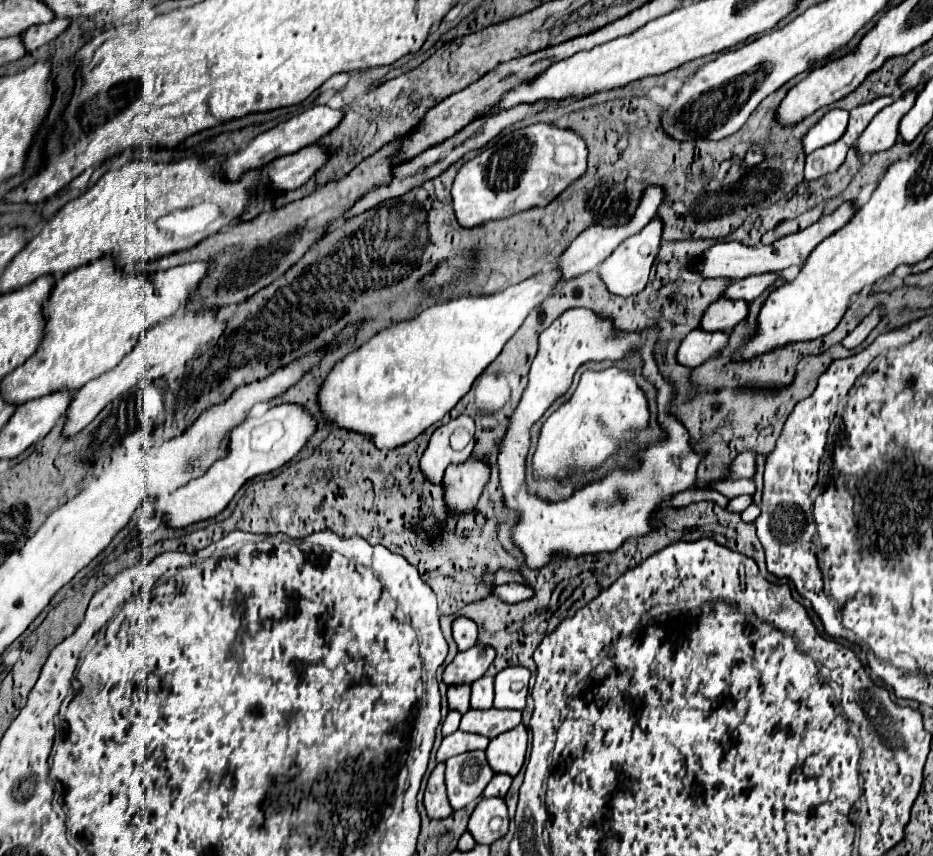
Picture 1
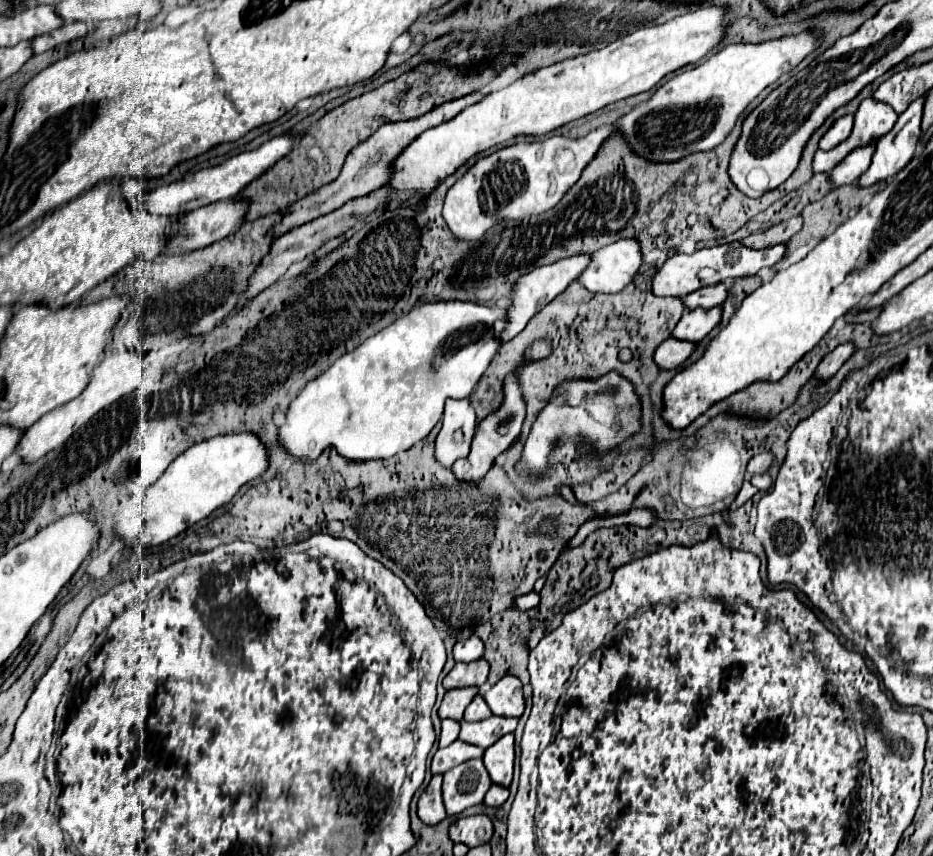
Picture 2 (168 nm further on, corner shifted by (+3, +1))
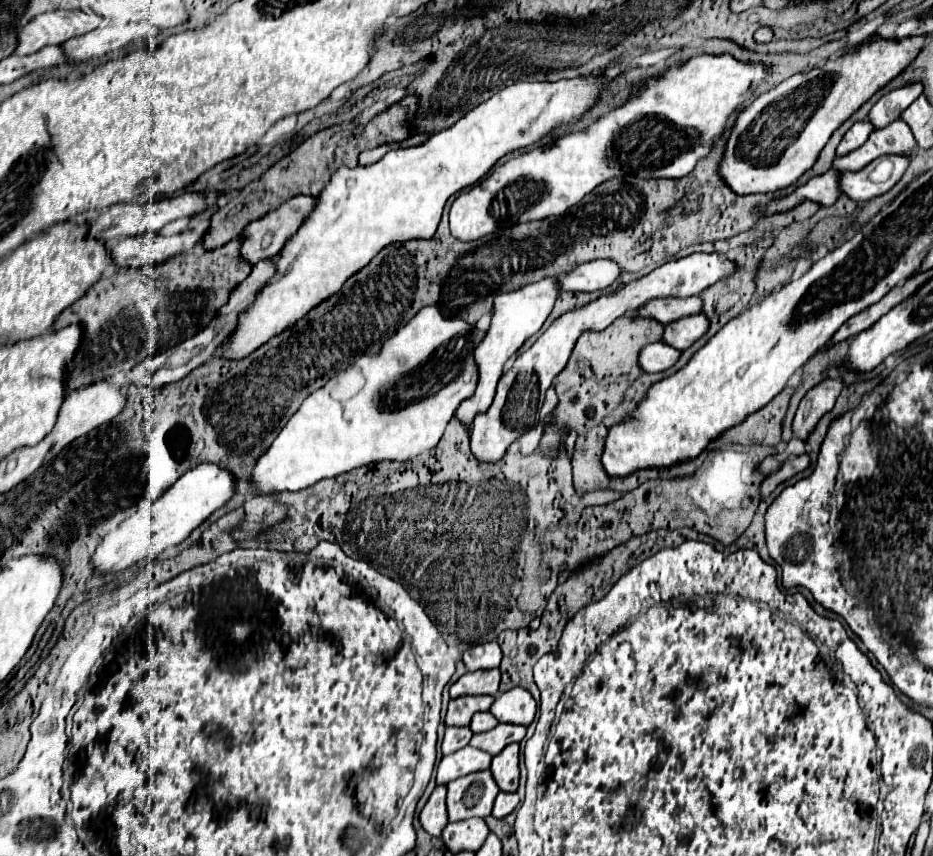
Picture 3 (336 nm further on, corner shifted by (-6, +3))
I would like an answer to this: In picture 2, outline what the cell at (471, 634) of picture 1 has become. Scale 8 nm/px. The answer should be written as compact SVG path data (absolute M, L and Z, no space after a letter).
M473 635L469 639L459 639L455 649L453 649L455 661L461 661L461 663L477 661L477 659L483 657L483 653L485 653L485 645L477 635Z

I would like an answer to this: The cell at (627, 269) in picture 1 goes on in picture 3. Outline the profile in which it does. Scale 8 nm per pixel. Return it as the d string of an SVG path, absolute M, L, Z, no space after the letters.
M596 259L584 265L578 265L574 271L566 273L560 279L562 291L600 291L610 287L618 277L622 269L614 261L608 259Z

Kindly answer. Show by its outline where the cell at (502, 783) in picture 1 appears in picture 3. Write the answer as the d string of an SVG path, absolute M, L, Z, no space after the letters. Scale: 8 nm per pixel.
M498 793L496 801L494 801L494 809L492 815L494 817L506 817L508 813L512 813L518 805L518 795L516 793Z

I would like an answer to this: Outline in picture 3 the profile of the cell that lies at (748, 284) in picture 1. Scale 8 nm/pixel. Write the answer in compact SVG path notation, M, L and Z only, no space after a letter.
M700 295L680 299L680 297L662 297L662 299L652 299L644 307L638 309L640 317L652 317L660 323L672 323L688 315L698 315L700 313Z

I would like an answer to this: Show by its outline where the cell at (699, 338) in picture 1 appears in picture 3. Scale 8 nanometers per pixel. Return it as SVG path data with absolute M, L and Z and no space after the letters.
M660 341L644 347L644 351L640 353L640 367L646 373L660 373L670 369L678 359L680 359L680 351Z

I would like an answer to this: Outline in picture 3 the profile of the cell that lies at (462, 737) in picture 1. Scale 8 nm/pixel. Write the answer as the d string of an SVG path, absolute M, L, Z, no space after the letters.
M466 745L464 749L442 757L442 761L438 765L436 781L448 783L448 781L454 781L462 775L474 773L474 771L480 771L480 769L488 769L490 761L492 761L490 753L484 753L480 749L472 749L470 745Z

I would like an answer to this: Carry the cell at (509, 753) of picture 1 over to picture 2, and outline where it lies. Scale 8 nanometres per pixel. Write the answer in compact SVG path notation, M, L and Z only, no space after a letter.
M511 733L503 735L483 755L483 763L485 763L485 769L489 771L491 781L501 787L509 787L509 783L511 783L513 761L515 761L515 749L513 749L513 735Z

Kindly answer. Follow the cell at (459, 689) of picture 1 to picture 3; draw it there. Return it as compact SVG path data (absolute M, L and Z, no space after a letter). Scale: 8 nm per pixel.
M456 697L450 699L446 711L446 725L468 725L472 715L478 711L488 711L494 697Z

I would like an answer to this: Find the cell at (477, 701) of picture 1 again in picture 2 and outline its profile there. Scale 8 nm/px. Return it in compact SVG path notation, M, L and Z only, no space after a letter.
M477 695L475 699L473 699L473 703L465 709L465 721L483 721L483 719L489 719L493 713L491 713L491 709L487 707L487 703L483 701L483 697L481 695Z

